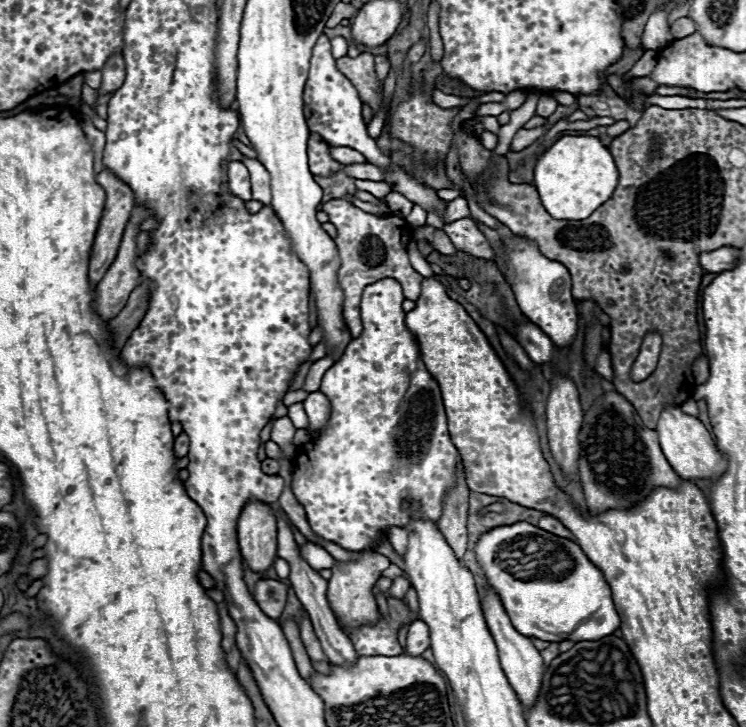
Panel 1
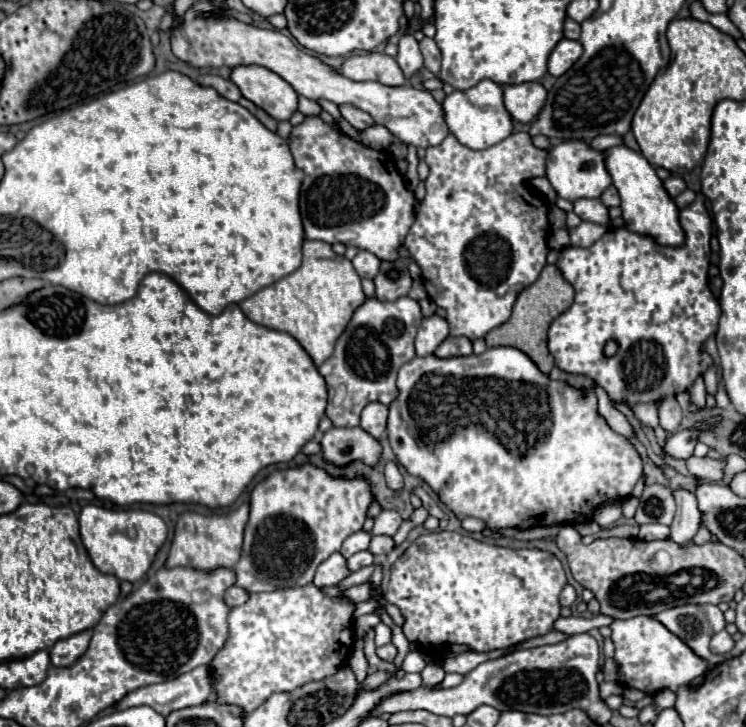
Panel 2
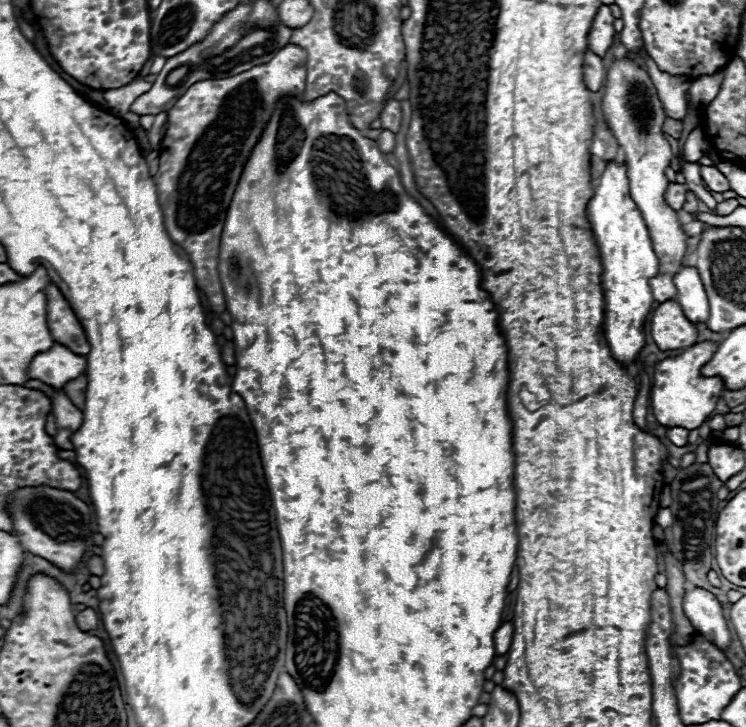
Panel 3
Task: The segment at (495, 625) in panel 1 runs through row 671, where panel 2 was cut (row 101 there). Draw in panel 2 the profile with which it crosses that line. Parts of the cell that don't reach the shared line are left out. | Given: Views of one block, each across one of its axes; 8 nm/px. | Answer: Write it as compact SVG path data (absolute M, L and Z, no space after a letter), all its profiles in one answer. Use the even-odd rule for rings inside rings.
M538 82L504 86L504 106L514 122L530 124L546 102L546 90Z

